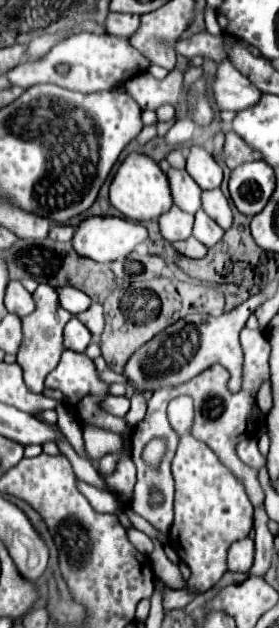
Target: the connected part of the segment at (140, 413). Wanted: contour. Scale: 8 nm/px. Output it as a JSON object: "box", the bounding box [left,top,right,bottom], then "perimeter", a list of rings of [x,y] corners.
{"box":[125,395,147,427],"perimeter":[[[133,395],[131,397],[131,409],[129,409],[129,413],[125,415],[125,421],[129,421],[129,425],[131,427],[135,427],[137,423],[141,423],[143,421],[143,417],[145,417],[145,411],[147,411],[147,401],[145,401],[145,397],[143,395]]]}

